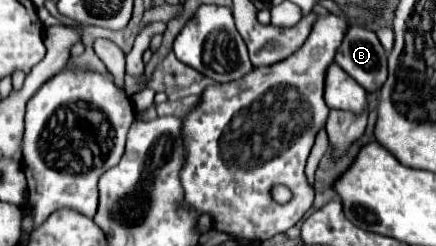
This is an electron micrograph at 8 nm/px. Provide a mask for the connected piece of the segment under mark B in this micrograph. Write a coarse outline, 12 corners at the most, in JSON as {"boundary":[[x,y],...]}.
{"boundary":[[352,26],[334,62],[362,88],[386,82],[386,50]]}

